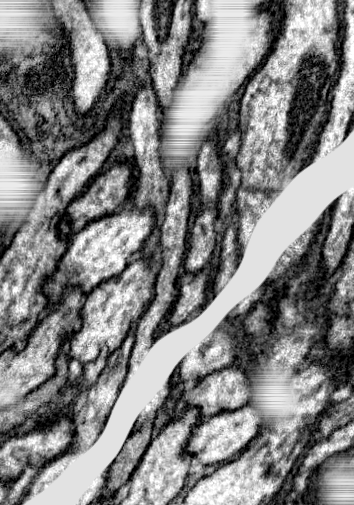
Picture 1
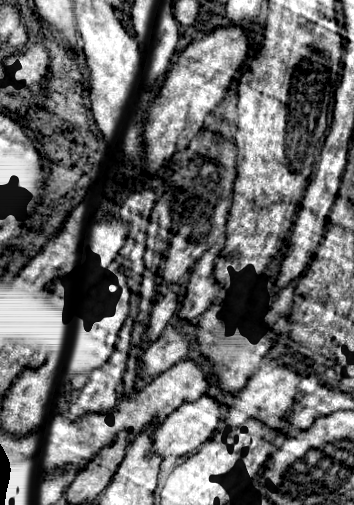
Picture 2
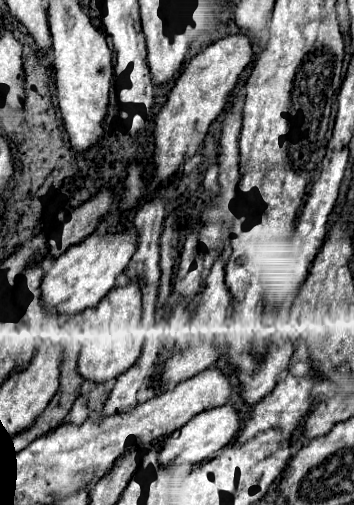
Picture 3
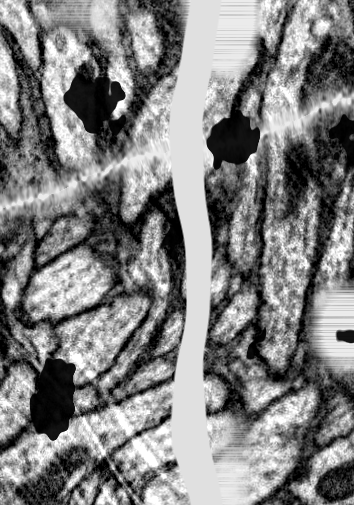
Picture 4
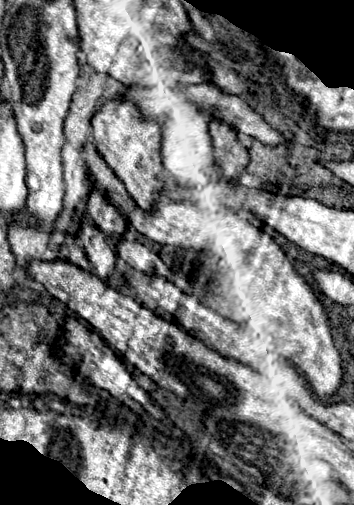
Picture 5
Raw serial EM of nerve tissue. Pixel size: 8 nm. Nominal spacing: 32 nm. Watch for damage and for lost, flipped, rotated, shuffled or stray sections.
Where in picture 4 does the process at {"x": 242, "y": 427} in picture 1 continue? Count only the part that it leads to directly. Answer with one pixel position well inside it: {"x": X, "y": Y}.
{"x": 155, "y": 448}

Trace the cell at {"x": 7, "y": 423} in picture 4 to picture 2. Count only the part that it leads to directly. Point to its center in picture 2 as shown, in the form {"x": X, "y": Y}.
{"x": 37, "y": 393}

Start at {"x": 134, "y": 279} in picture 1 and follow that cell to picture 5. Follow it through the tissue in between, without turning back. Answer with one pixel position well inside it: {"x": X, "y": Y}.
{"x": 129, "y": 146}

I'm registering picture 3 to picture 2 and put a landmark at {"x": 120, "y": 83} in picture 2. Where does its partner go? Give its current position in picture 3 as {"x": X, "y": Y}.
{"x": 87, "y": 77}

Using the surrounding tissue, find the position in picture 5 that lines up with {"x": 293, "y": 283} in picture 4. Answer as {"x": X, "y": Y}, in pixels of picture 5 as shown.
{"x": 112, "y": 325}

